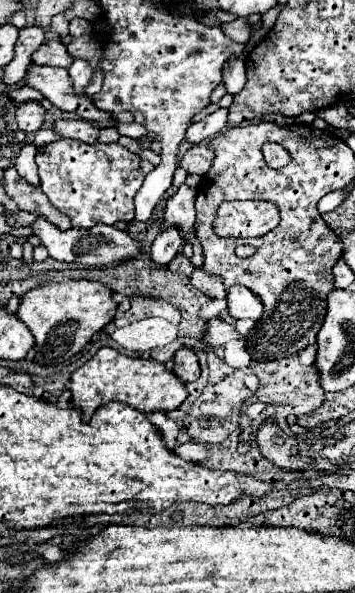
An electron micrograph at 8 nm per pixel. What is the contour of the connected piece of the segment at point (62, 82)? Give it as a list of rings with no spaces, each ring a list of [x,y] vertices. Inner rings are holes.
[[[33,64],[27,76],[27,84],[39,90],[53,106],[57,106],[63,112],[75,112],[83,120],[101,122],[103,128],[117,126],[115,118],[109,112],[101,112],[99,108],[93,108],[91,98],[75,94],[73,82],[67,70],[55,72],[55,68],[37,68]]]

